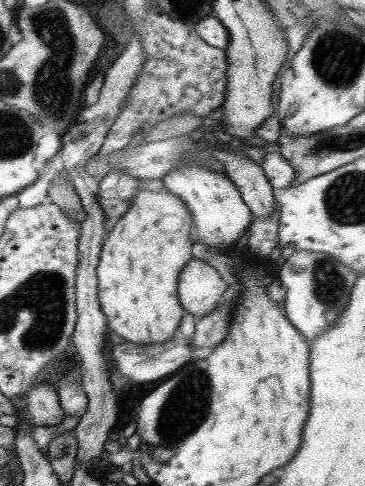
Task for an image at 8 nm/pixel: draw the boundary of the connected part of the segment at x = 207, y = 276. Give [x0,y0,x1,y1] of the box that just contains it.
[179,258,227,317]

